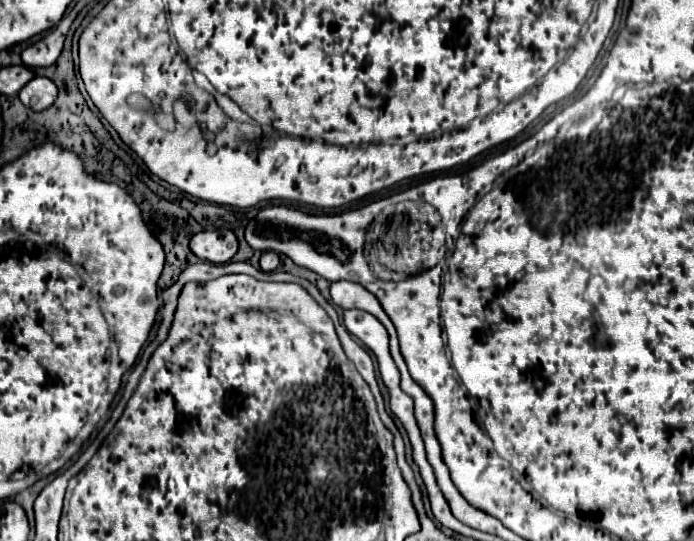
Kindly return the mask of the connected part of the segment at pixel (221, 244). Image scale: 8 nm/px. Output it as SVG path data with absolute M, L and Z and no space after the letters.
M229 228L203 230L191 238L191 252L201 260L223 264L235 256L237 238Z

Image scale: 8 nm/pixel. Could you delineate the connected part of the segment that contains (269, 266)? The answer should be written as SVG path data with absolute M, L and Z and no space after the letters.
M263 252L259 264L261 264L263 272L273 272L279 266L279 256L275 252Z

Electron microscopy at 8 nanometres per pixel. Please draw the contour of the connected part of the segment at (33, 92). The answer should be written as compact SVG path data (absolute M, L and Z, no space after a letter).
M37 76L21 88L19 98L27 108L31 108L35 112L43 112L43 110L51 108L53 102L57 100L57 86L53 80Z

